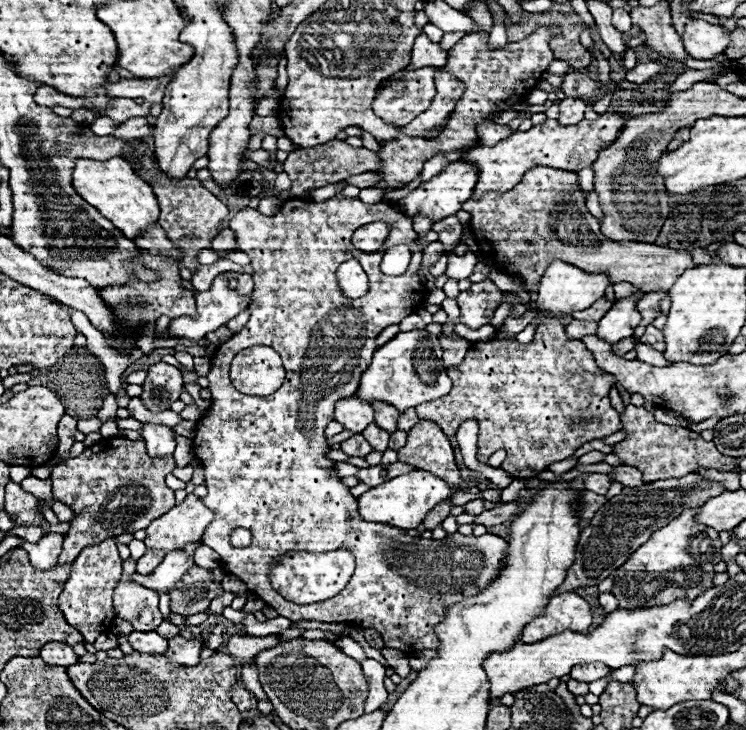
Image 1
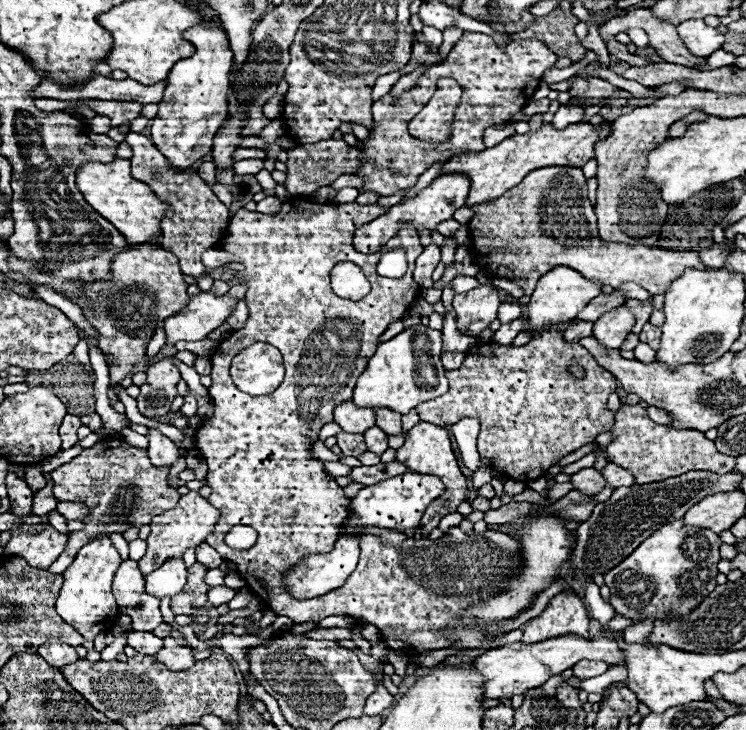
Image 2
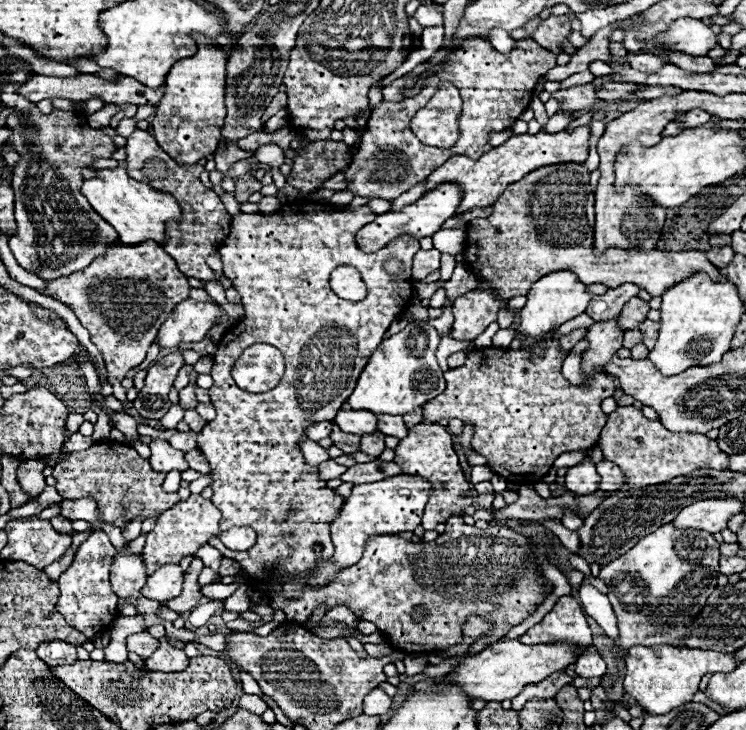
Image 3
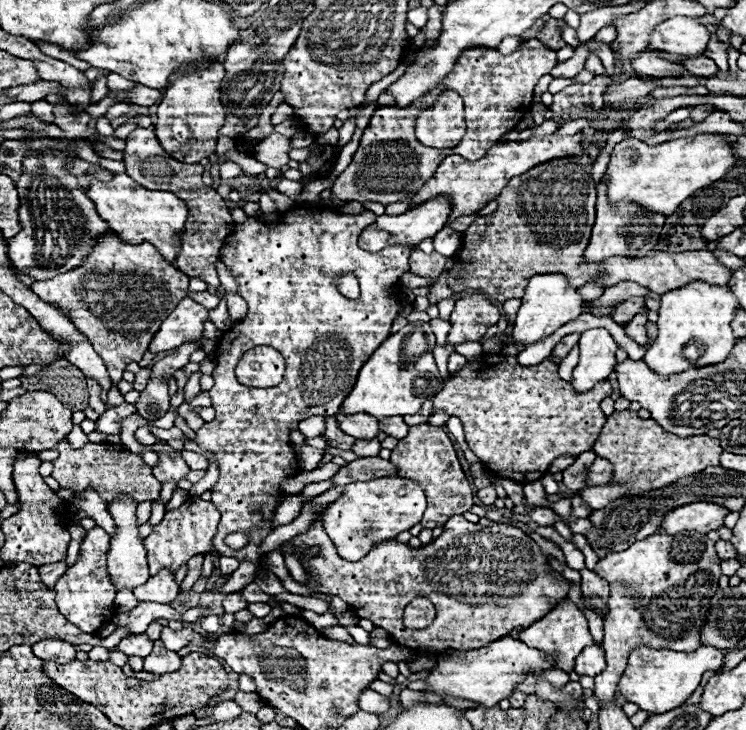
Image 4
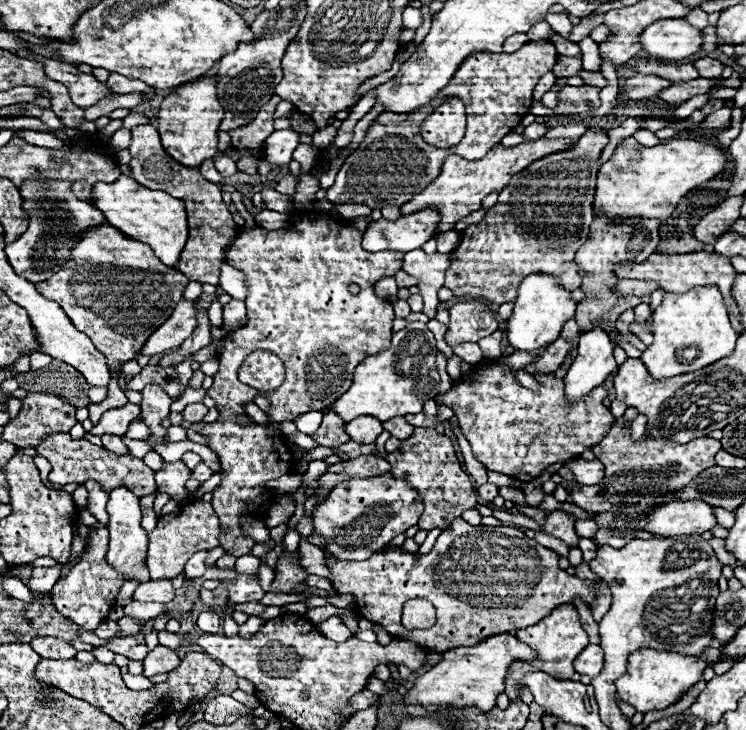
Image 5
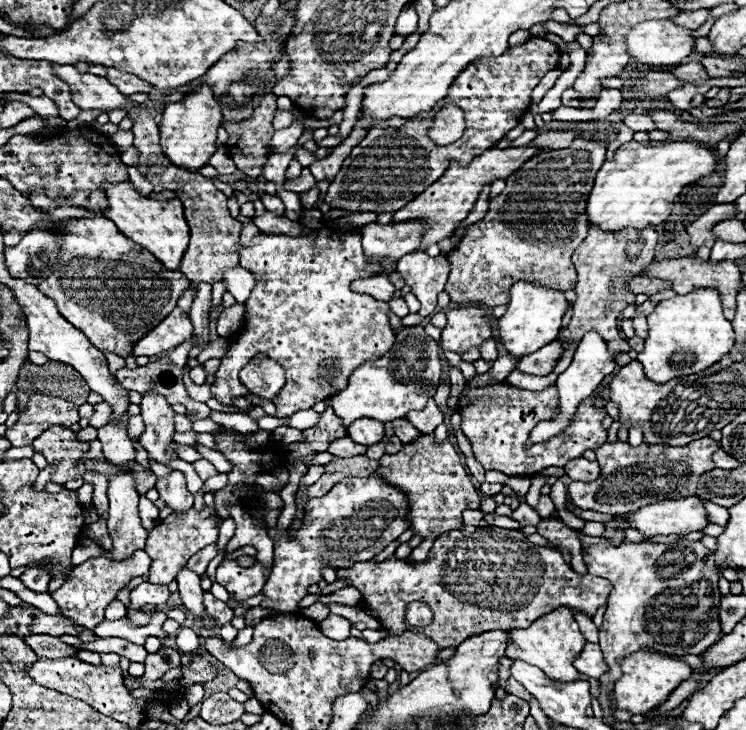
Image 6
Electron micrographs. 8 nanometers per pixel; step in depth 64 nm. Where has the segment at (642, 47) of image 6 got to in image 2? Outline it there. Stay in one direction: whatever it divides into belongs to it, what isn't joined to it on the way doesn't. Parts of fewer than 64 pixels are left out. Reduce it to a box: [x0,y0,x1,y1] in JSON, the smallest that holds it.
[676,20,724,58]

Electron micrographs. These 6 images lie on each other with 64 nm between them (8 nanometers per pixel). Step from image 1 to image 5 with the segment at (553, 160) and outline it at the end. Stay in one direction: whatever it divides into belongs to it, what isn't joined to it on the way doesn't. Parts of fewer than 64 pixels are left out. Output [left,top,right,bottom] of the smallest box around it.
[400,138,572,236]

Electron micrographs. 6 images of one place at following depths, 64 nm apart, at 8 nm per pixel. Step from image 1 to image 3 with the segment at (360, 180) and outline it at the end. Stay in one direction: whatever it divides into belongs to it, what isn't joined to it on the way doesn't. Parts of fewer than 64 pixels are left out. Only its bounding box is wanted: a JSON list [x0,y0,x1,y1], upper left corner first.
[316,172,348,190]

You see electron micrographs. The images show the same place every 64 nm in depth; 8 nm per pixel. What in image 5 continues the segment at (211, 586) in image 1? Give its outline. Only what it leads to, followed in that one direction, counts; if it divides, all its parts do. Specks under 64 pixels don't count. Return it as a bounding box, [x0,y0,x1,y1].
[184,552,208,578]

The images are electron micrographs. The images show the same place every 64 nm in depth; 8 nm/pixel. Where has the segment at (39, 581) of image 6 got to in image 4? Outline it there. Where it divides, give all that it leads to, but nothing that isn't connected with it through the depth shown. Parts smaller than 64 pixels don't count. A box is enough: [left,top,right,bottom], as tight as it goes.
[38,562,66,588]

